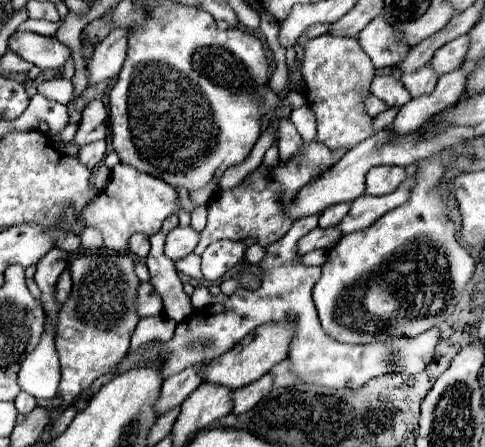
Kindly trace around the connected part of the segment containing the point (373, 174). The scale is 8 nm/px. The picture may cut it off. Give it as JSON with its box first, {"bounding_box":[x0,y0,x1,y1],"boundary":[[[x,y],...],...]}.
{"bounding_box":[366,166,408,196],"boundary":[[[376,166],[366,174],[366,194],[382,196],[394,192],[408,178],[402,166]]]}

